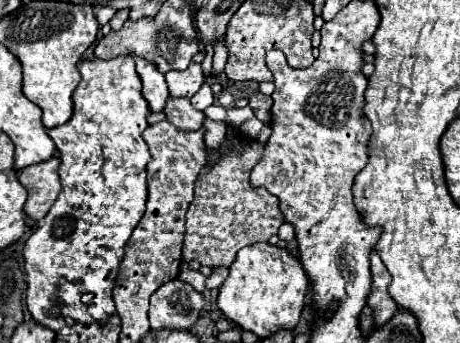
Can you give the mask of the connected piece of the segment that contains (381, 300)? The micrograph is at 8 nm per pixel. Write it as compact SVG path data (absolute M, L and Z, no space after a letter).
M376 251L370 253L370 265L372 265L374 283L372 283L372 293L368 295L368 305L374 309L376 327L380 327L396 313L398 305L396 305L396 301L388 293L390 273L388 273L386 265L380 261L380 255Z

